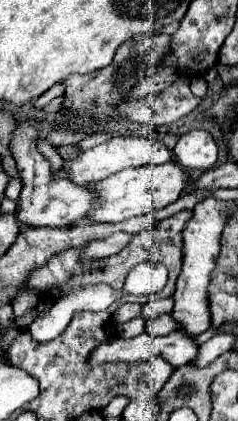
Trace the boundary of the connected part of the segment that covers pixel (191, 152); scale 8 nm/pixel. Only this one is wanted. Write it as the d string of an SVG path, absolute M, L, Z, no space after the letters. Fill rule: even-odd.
M193 130L179 138L173 154L177 162L187 170L207 170L217 162L217 144L213 142L209 132Z

